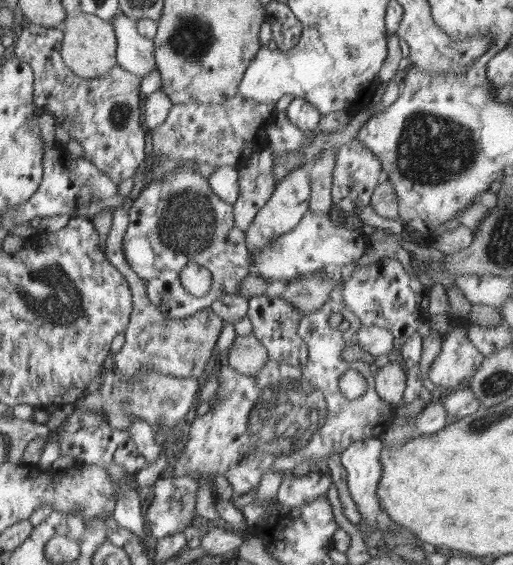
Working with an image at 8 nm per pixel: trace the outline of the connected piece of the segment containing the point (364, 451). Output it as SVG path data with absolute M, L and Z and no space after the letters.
M374 437L366 440L354 441L350 446L346 447L340 455L342 466L346 469L346 484L349 486L348 490L357 505L358 511L362 514L365 525L357 525L358 530L361 532L361 536L368 536L371 532L376 531L374 525L377 518L382 516L382 506L380 506L380 500L377 499L377 486L382 474L382 467L379 463L379 454L383 449L383 444L380 438Z

